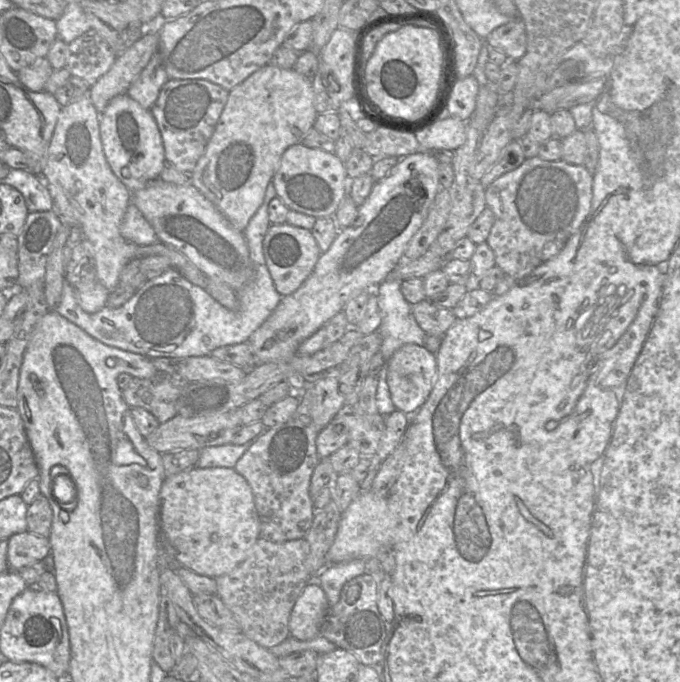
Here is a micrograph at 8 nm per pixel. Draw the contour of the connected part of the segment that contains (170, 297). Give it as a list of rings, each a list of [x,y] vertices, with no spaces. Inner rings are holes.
[[[271,181],[261,207],[243,231],[254,266],[254,275],[248,283],[236,291],[240,302],[237,311],[231,311],[221,305],[203,288],[191,283],[174,268],[169,268],[160,276],[147,280],[122,306],[118,308],[105,306],[96,313],[87,313],[79,306],[74,288],[65,280],[61,300],[57,307],[51,310],[55,310],[107,346],[150,359],[206,356],[222,346],[246,343],[273,313],[282,298],[275,288],[263,253],[264,237],[271,226],[268,206],[275,197],[277,193]],[[205,336],[210,338],[208,343],[203,341]]]

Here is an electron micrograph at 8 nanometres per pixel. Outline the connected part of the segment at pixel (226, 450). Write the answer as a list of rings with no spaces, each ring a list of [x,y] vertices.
[[[261,435],[256,436],[255,438],[251,439],[247,443],[243,445],[233,445],[233,444],[226,444],[220,446],[211,446],[205,447],[199,450],[199,459],[195,466],[198,468],[212,468],[212,467],[223,467],[223,468],[234,468],[237,461],[241,458],[241,456],[253,445],[257,439]]]

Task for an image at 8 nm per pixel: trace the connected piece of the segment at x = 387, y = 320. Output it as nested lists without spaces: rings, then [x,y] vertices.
[[[386,279],[375,289],[382,318],[380,327],[375,332],[379,332],[382,336],[380,352],[386,362],[389,361],[396,350],[406,344],[424,346],[426,337],[426,333],[420,328],[414,318],[412,305],[406,301],[401,292],[402,281],[399,279]]]

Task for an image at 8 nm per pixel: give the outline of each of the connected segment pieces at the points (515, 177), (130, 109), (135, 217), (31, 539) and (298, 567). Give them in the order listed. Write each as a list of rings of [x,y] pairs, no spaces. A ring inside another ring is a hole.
[[[538,156],[526,159],[518,168],[507,172],[496,179],[492,184],[486,187],[485,199],[486,205],[493,211],[495,222],[491,228],[486,243],[490,246],[495,255],[496,266],[502,269],[507,275],[515,280],[521,280],[527,277],[535,268],[542,263],[552,259],[565,247],[570,238],[578,231],[588,217],[593,202],[594,177],[584,167],[584,165],[569,164],[563,160],[548,161]]]
[[[127,94],[113,98],[99,114],[99,129],[106,160],[119,180],[131,191],[160,178],[166,159],[161,133],[150,113]]]
[[[130,203],[120,225],[121,235],[139,246],[147,246],[158,241],[155,230],[145,219],[135,204]]]
[[[31,532],[14,534],[8,539],[9,571],[19,571],[24,567],[41,562],[50,553],[51,545],[47,537]]]
[[[258,538],[243,562],[230,573],[215,578],[217,595],[234,614],[242,633],[264,648],[277,646],[290,636],[289,618],[292,608],[313,577],[305,566],[308,552],[309,545],[305,538],[281,543]]]

